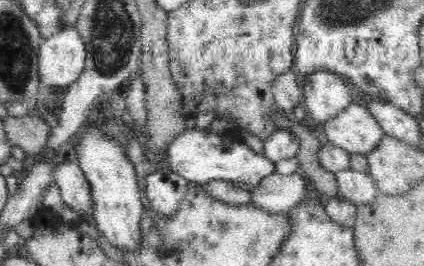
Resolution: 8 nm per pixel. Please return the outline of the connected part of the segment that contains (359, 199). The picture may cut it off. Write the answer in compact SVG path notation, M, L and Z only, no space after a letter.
M347 169L335 174L339 195L354 204L366 204L379 195L374 178L368 173Z

